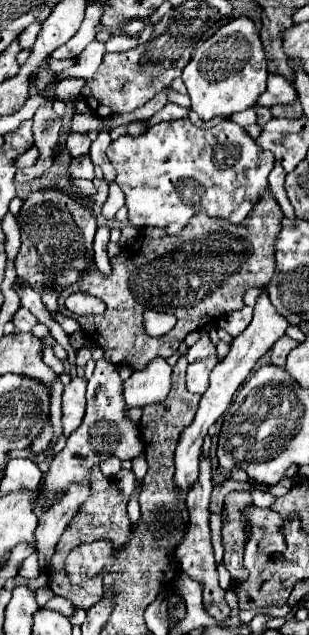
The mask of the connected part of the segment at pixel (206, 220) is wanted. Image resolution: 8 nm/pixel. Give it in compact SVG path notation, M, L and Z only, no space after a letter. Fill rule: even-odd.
M268 187L256 203L256 209L252 209L240 225L208 217L200 211L178 235L168 235L158 227L144 227L132 245L124 245L120 255L110 259L110 275L102 275L96 265L92 265L76 285L62 291L60 313L74 317L82 331L102 347L104 357L114 365L144 369L152 357L168 359L178 351L178 345L188 333L206 327L210 321L216 321L230 311L242 309L242 295L248 289L268 285L274 275L274 241L280 233L282 219L284 213ZM76 291L102 299L106 311L88 317L70 313L64 307L64 299ZM148 309L170 313L178 323L172 331L154 339L146 335L142 325L142 313Z

